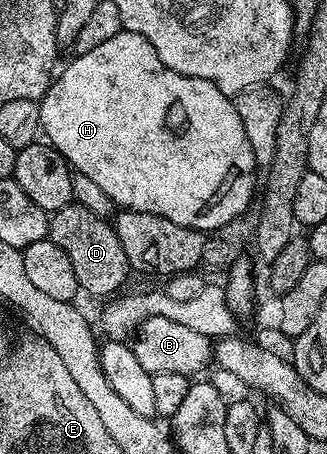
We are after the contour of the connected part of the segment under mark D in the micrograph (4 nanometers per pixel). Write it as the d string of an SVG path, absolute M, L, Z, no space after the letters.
M74 203L66 205L50 214L49 239L57 243L65 255L69 255L69 263L73 263L73 272L84 294L107 299L122 290L119 288L127 281L129 266L125 250L121 247L121 239L117 239L114 224L108 218L93 215L93 211Z

